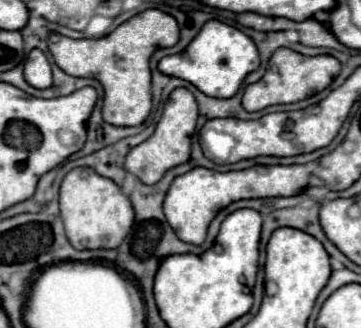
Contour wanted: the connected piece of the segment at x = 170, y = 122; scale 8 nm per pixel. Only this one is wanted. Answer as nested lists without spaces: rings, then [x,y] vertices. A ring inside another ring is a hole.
[[[176,88],[164,106],[162,118],[154,134],[146,142],[138,144],[136,148],[128,152],[124,168],[132,172],[134,176],[138,176],[144,184],[156,184],[170,168],[188,162],[190,160],[190,136],[194,134],[196,118],[198,118],[198,104],[194,96],[186,88]]]

